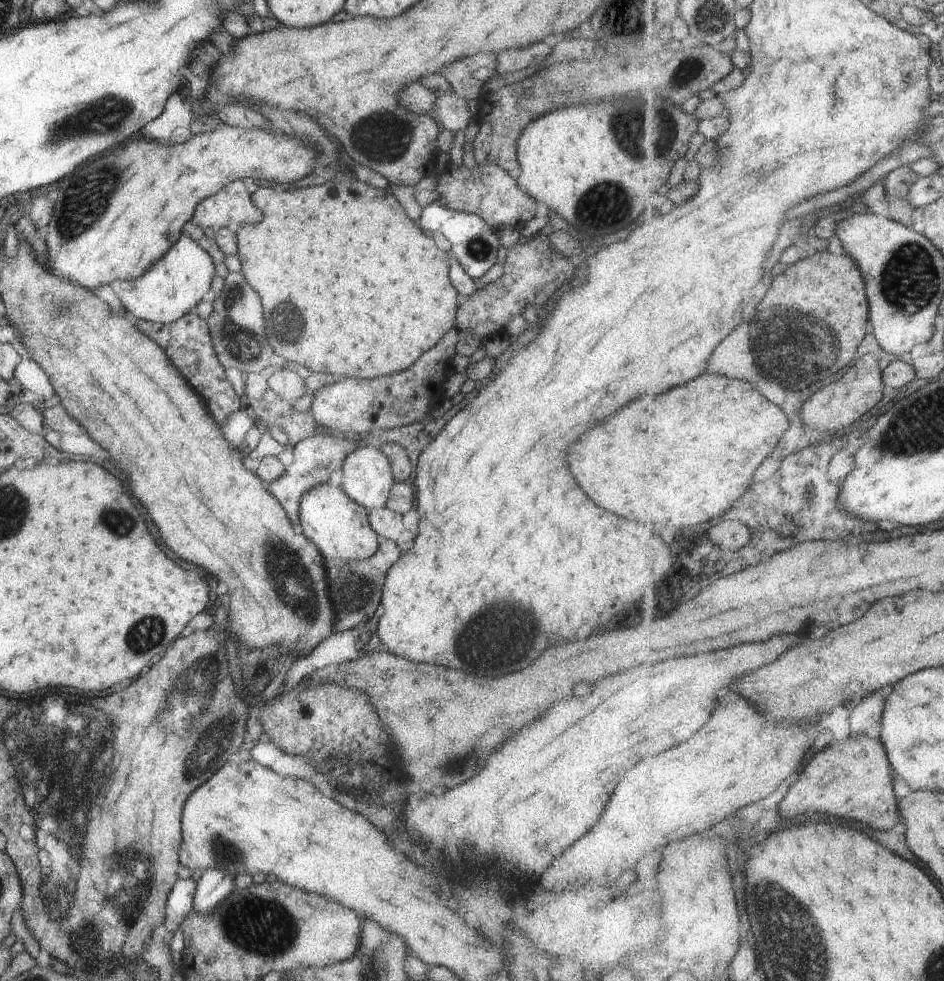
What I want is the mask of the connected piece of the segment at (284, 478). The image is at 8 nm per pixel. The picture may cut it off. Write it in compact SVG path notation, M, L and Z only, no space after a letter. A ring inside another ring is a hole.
M320 434L299 441L291 449L293 458L291 463L284 467L282 475L278 479L265 484L267 492L275 497L275 500L283 507L289 522L297 529L299 522L298 502L300 496L312 486L325 483L331 473L342 467L343 459L353 452L359 445L356 440L345 439L341 435Z

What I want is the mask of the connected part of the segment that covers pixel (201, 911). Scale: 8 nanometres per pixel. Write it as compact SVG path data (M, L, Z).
M207 868L195 884L191 910L199 916L205 916L233 890L234 878L225 870Z

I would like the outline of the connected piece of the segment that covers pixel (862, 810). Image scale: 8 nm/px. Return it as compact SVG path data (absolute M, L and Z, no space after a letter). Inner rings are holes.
M851 734L838 744L816 752L804 768L800 780L790 786L789 794L779 804L779 814L787 818L821 812L825 816L861 822L877 830L893 830L895 824L903 820L898 809L899 798L893 788L895 776L880 739Z

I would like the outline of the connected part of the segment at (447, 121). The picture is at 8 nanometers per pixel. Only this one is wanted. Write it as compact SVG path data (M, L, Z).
M437 92L435 96L433 118L452 133L457 130L465 131L467 123L471 120L471 114L467 111L467 101L455 96L453 92Z

